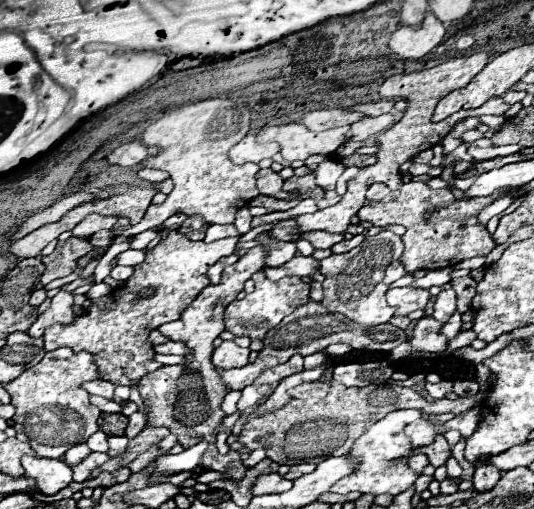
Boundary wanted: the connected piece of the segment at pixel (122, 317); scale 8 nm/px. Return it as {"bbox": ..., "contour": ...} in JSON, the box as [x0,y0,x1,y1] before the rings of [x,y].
{"bbox":[44,231,238,385],"contour":[[[170,231],[154,249],[146,251],[146,259],[134,265],[132,277],[110,295],[96,299],[86,315],[76,317],[68,325],[50,325],[44,331],[44,349],[70,347],[74,353],[88,351],[94,355],[98,375],[114,385],[136,385],[144,377],[146,361],[152,361],[152,343],[148,335],[164,323],[180,319],[182,311],[210,283],[206,271],[224,255],[232,255],[238,237],[226,237],[214,243],[192,241],[178,231]]]}

